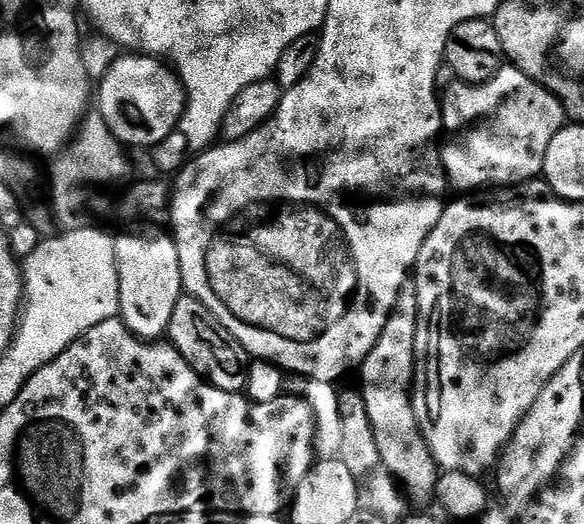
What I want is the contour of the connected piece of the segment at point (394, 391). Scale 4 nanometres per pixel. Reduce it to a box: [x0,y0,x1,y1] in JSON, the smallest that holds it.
[359,281,439,500]

